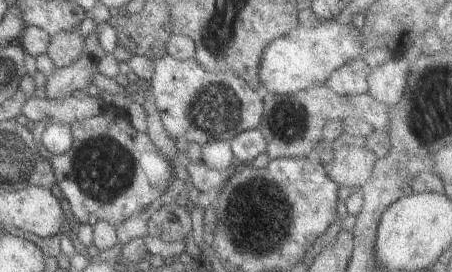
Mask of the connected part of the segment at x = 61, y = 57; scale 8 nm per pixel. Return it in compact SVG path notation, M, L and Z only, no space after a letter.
M64 30L51 35L45 53L55 68L61 68L79 58L83 37L76 30Z

